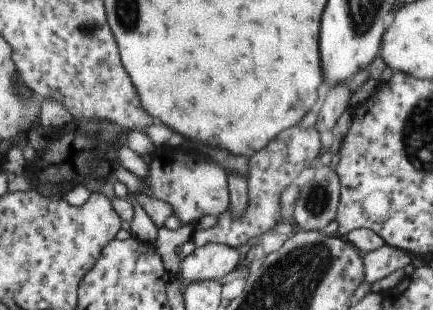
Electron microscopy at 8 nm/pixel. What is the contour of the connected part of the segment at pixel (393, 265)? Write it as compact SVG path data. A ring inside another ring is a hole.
M383 244L375 250L362 254L364 280L375 283L388 278L391 274L401 273L401 269L410 262L412 256L398 248Z

